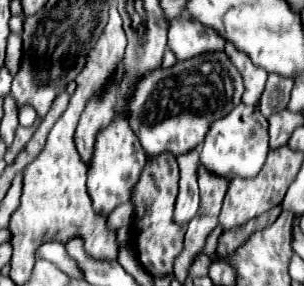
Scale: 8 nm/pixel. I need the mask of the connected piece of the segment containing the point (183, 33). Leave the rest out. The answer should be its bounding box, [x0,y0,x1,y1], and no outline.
[169,20,225,60]

